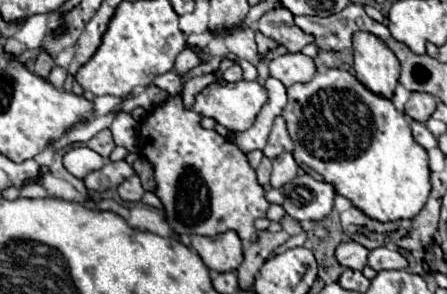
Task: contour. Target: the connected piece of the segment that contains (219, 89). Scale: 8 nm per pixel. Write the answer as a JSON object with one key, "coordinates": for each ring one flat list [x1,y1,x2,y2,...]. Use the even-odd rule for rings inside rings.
{"coordinates":[[240,80,240,82,216,82,216,84,210,84,208,88,204,88,196,96,194,110,198,114,202,114,202,116,210,116,210,118,218,120,230,132,242,132,242,130,248,130,254,124,260,108,266,104,266,100,268,100,268,92,258,82,246,82,246,80]]}

